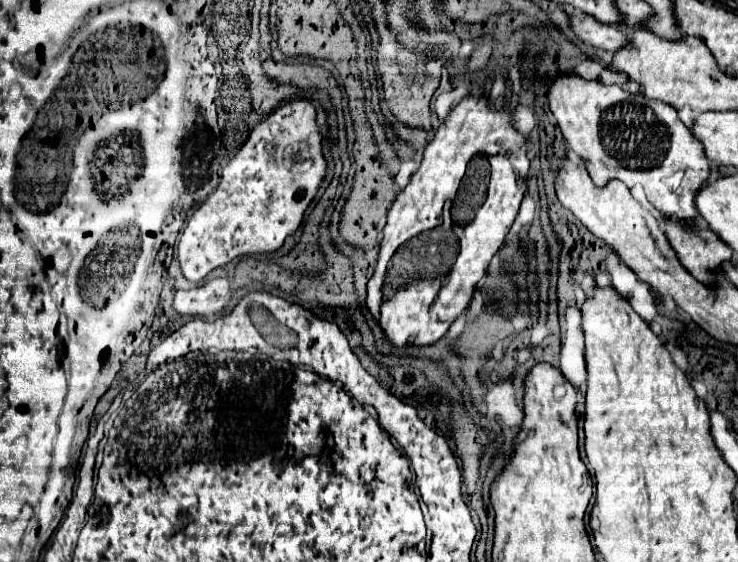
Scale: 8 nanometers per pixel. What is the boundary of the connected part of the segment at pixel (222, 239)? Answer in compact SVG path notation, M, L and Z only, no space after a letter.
M293 101L261 119L247 143L223 169L221 183L189 219L179 239L179 263L189 281L201 281L211 269L235 257L271 253L287 235L297 231L303 211L325 177L321 135L315 123L315 107L309 101Z

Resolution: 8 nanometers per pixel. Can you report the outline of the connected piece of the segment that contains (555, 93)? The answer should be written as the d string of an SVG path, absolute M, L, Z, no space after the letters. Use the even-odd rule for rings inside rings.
M559 73L549 85L547 99L563 137L567 139L569 147L581 159L585 159L585 165L589 167L589 173L597 185L605 185L609 179L619 179L627 187L641 185L645 197L661 215L695 223L699 215L695 209L695 193L703 183L709 181L709 161L703 153L703 145L691 137L691 131L679 121L677 111L671 105L645 101L641 95L637 103L635 93L623 91L617 85L587 81L575 73Z

